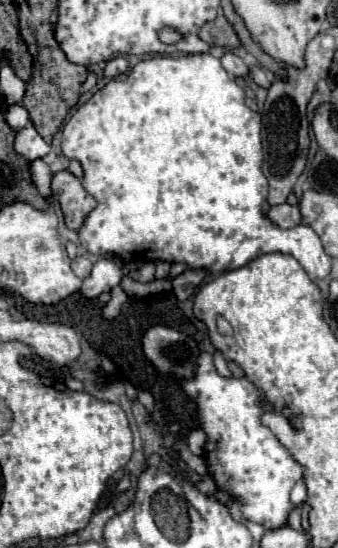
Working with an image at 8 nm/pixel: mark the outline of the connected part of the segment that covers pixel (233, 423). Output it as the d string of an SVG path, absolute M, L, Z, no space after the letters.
M210 353L198 357L198 373L192 381L184 381L184 391L198 405L198 423L208 435L204 461L216 485L242 501L244 517L248 521L256 521L268 529L284 525L292 509L290 491L294 483L302 479L304 467L262 423L262 415L270 405L262 391L248 379L220 377Z

